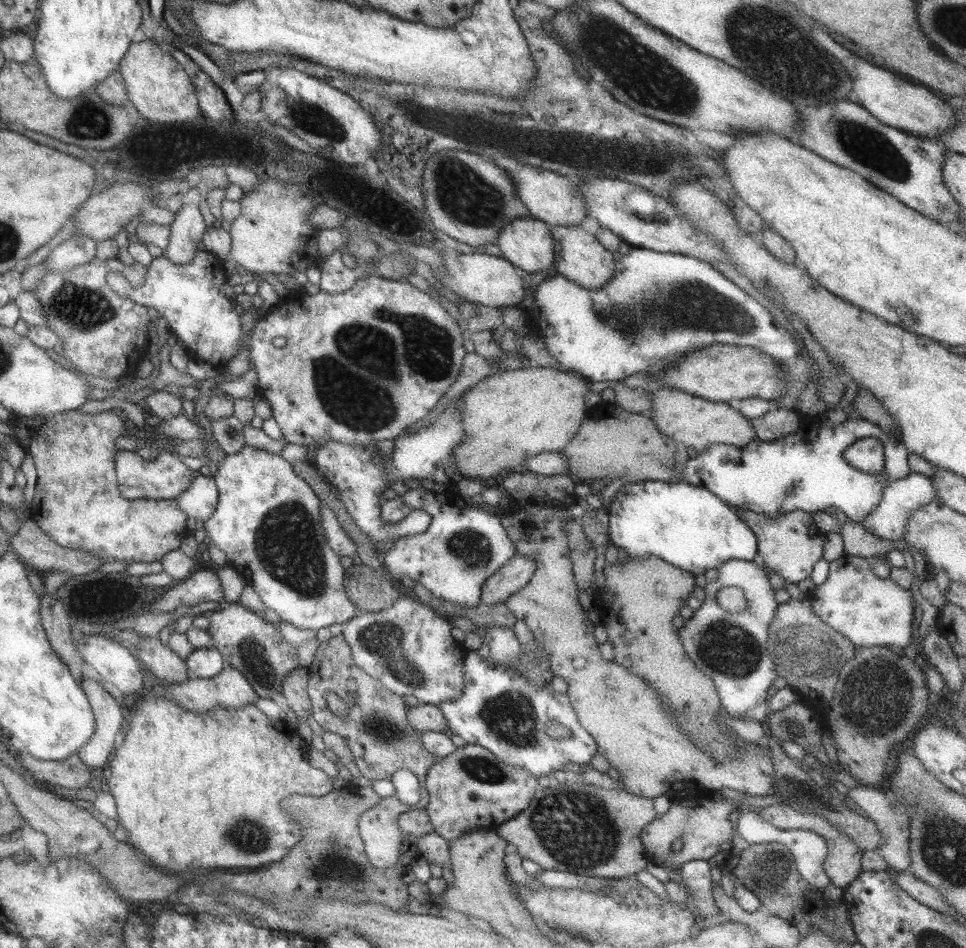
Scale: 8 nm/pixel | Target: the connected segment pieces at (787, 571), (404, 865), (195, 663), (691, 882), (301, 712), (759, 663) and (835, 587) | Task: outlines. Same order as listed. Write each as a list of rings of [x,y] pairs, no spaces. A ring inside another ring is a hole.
[[[735,510],[738,518],[755,534],[757,538],[757,558],[769,570],[779,574],[781,578],[791,583],[809,578],[813,565],[822,558],[824,534],[811,523],[811,513],[803,510],[792,510],[775,519],[769,519],[764,513],[748,510]]]
[[[343,784],[334,786],[325,796],[293,794],[283,798],[279,802],[281,811],[289,813],[297,820],[303,838],[285,856],[282,856],[281,860],[270,863],[263,870],[255,872],[251,870],[245,874],[219,874],[217,878],[203,882],[200,887],[185,887],[178,893],[179,903],[185,905],[192,913],[207,913],[216,917],[237,915],[237,918],[245,921],[254,921],[254,919],[250,915],[239,914],[239,910],[235,908],[219,903],[220,892],[233,890],[250,898],[258,898],[264,904],[276,908],[278,912],[288,912],[287,915],[293,919],[305,915],[308,910],[305,908],[305,905],[308,905],[306,902],[308,898],[347,900],[352,904],[369,902],[381,904],[390,910],[402,911],[410,896],[407,893],[407,885],[403,884],[401,878],[420,856],[417,839],[423,833],[434,830],[422,812],[411,809],[397,822],[398,830],[404,838],[404,848],[400,851],[397,863],[392,868],[374,868],[363,851],[363,842],[357,831],[357,821],[365,810],[372,809],[380,799],[371,787]]]
[[[210,646],[193,649],[184,662],[188,679],[209,679],[216,676],[224,667],[221,653]]]
[[[690,860],[679,868],[682,884],[688,891],[691,904],[700,912],[703,919],[715,918],[721,913],[712,898],[712,886],[709,862]]]
[[[297,667],[286,674],[281,683],[281,694],[284,696],[289,709],[293,710],[295,716],[307,720],[311,714],[311,702],[307,692],[307,667]]]
[[[729,559],[729,561],[719,565],[717,572],[715,580],[705,583],[705,598],[702,600],[701,606],[693,611],[693,616],[689,620],[683,622],[683,626],[678,629],[677,635],[679,635],[679,641],[683,645],[685,654],[692,660],[694,666],[714,682],[719,703],[723,706],[723,710],[727,712],[728,717],[743,720],[753,718],[753,720],[761,723],[768,716],[768,704],[765,704],[767,688],[778,677],[769,651],[766,649],[767,628],[773,620],[778,604],[773,599],[773,589],[767,579],[767,571],[764,567],[759,567],[759,564],[757,565],[752,561]],[[731,586],[743,591],[745,611],[731,613],[731,611],[725,611],[723,607],[717,605],[716,592],[720,588]]]
[[[844,552],[829,562],[827,578],[816,586],[809,599],[815,615],[849,639],[855,647],[897,646],[903,649],[911,642],[913,594],[889,577],[882,579],[875,576],[867,558]]]

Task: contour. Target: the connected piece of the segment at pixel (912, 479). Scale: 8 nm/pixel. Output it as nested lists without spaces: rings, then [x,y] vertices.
[[[910,472],[905,478],[887,481],[883,485],[883,495],[879,499],[879,504],[875,505],[869,511],[869,515],[859,524],[875,537],[899,541],[902,539],[909,513],[931,503],[935,500],[936,494],[929,477],[921,473]]]

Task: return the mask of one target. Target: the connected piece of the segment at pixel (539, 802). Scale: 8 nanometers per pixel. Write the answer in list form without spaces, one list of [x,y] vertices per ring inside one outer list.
[[[581,782],[569,786],[559,783],[555,789],[537,788],[529,805],[495,831],[516,846],[521,858],[539,864],[543,870],[611,880],[633,877],[646,868],[650,858],[641,844],[640,834],[654,818],[653,800],[645,796]]]

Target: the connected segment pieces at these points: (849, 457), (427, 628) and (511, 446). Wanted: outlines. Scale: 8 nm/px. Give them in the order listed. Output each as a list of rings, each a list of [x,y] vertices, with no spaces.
[[[867,437],[857,439],[853,444],[849,444],[842,453],[842,458],[852,465],[856,470],[877,476],[880,472],[882,444],[879,439]]]
[[[401,595],[392,605],[377,612],[361,611],[345,622],[341,636],[347,642],[354,663],[365,675],[377,680],[386,690],[399,696],[411,694],[419,703],[438,705],[461,695],[463,689],[464,644],[451,637],[451,622],[446,616],[422,604],[413,595]]]
[[[534,365],[503,370],[481,379],[462,396],[463,436],[452,453],[454,468],[462,477],[479,480],[502,470],[519,469],[531,456],[546,451],[559,453],[585,417],[588,381]]]

